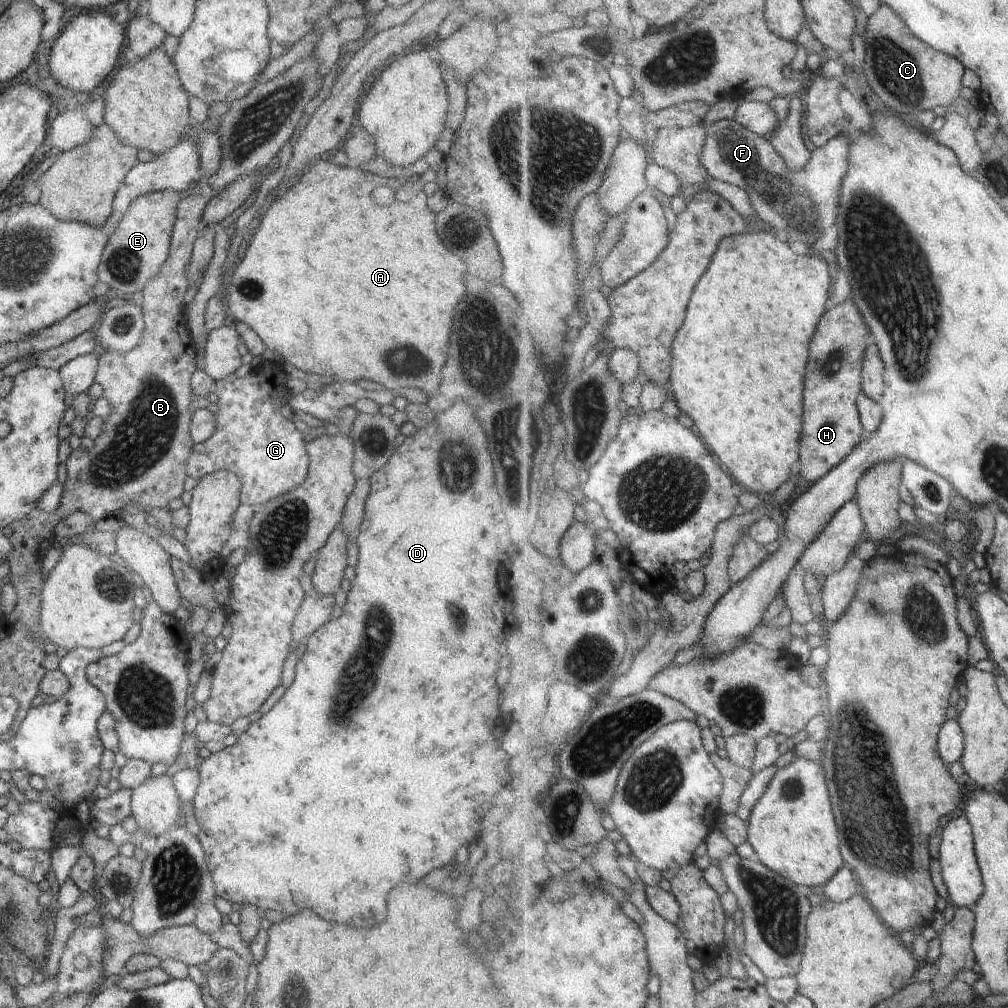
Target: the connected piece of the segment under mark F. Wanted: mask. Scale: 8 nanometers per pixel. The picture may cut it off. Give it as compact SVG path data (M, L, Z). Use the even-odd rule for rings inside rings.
M718 120L706 129L707 143L702 154L702 162L714 179L723 182L730 182L744 190L749 195L753 209L757 218L768 222L776 228L778 234L787 232L789 241L794 242L798 247L802 247L802 242L818 242L824 238L828 230L836 227L838 214L840 213L840 202L842 201L842 188L846 180L846 174L850 170L850 139L847 135L833 138L826 146L816 148L813 152L809 166L802 172L792 172L788 168L785 158L778 152L776 146L769 137L760 136L758 133L746 128L738 120Z

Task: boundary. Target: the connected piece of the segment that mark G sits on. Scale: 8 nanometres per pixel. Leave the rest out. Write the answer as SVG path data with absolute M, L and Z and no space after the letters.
M263 362L246 376L237 378L236 375L227 376L225 379L215 381L214 392L218 396L218 411L214 413L216 420L215 429L210 439L203 443L194 443L190 450L190 458L186 462L186 474L190 478L199 480L207 474L219 470L230 471L242 482L239 500L241 504L264 504L270 498L276 498L282 492L292 490L304 478L309 467L309 456L306 452L307 439L303 433L296 429L294 423L284 417L278 408L286 403L285 383L287 375L277 363Z

